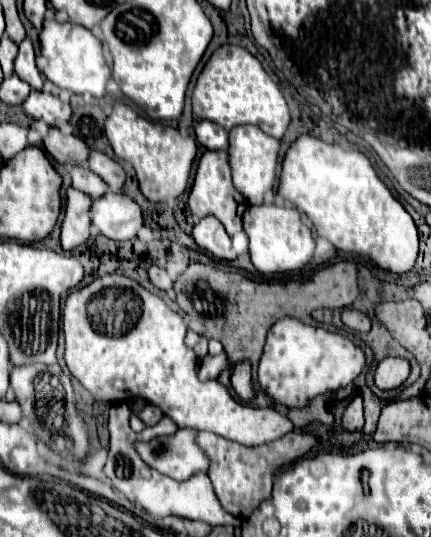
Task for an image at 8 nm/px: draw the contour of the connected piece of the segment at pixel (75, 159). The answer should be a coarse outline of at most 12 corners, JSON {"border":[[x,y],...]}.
{"border":[[49,128],[43,146],[59,164],[83,164],[85,142]]}

